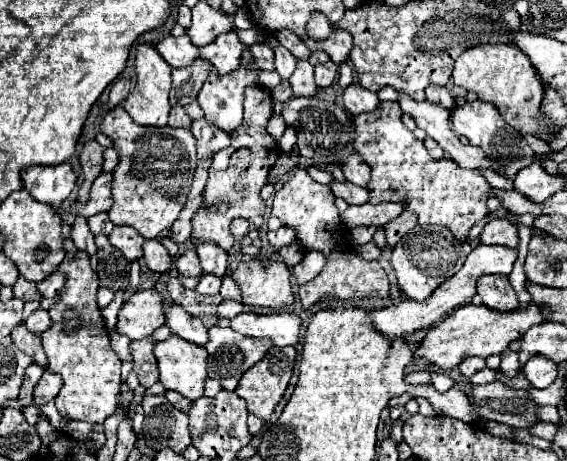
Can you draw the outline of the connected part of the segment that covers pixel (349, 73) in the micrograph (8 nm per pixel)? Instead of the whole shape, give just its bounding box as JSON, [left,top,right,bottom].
[337,61,353,89]

